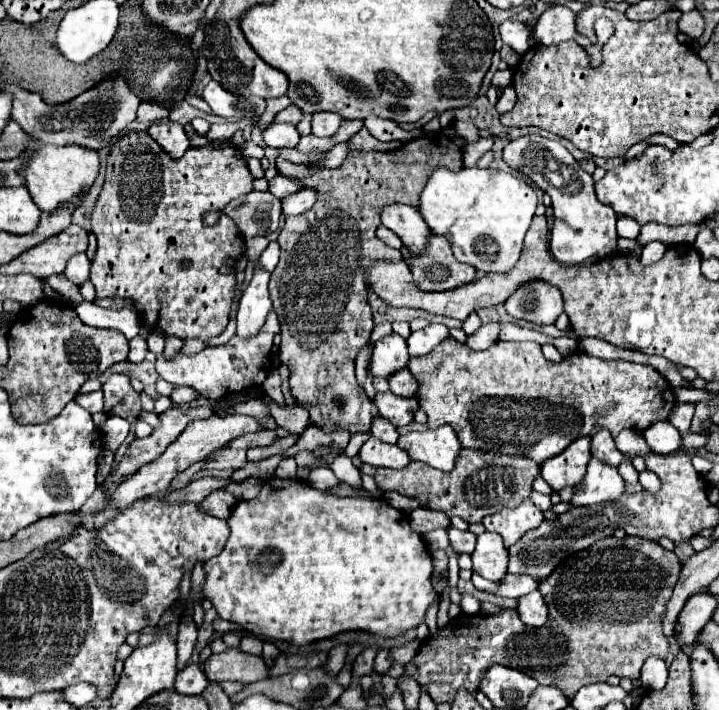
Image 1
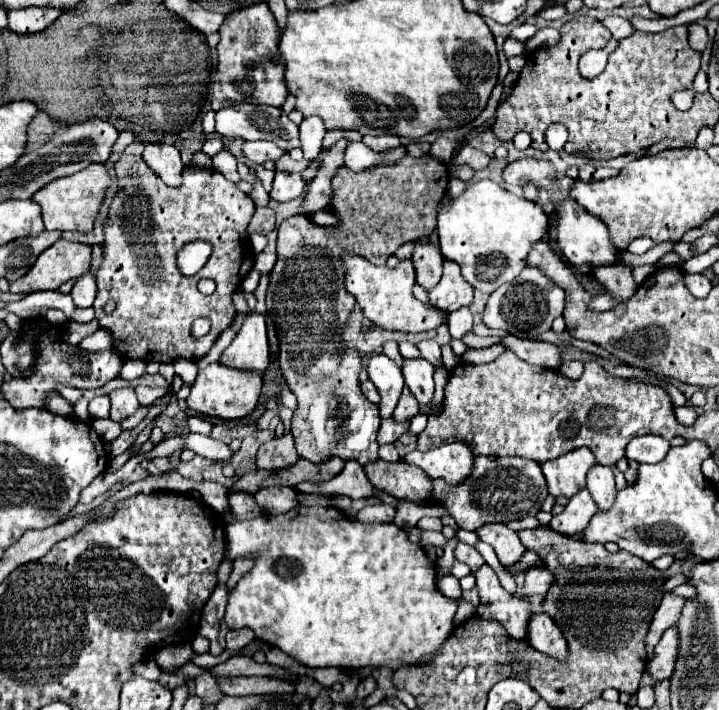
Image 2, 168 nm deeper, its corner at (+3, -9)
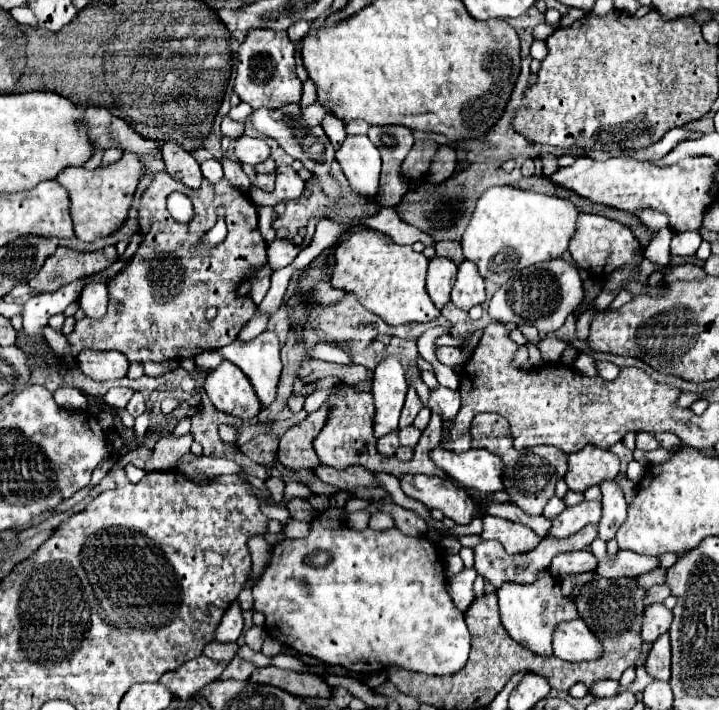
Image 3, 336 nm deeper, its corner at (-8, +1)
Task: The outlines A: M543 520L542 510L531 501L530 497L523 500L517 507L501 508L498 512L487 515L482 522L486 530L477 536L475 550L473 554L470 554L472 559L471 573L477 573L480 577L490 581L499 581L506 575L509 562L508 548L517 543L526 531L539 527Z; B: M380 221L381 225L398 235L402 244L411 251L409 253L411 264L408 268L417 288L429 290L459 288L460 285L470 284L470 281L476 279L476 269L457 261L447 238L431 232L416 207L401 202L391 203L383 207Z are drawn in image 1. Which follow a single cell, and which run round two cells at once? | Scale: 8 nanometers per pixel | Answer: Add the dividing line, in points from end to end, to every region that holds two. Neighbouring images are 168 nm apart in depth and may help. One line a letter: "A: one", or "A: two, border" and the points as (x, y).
A: two, border (485, 530), (496, 532), (507, 548)
B: two, border (432, 232), (427, 237), (421, 251), (411, 251)

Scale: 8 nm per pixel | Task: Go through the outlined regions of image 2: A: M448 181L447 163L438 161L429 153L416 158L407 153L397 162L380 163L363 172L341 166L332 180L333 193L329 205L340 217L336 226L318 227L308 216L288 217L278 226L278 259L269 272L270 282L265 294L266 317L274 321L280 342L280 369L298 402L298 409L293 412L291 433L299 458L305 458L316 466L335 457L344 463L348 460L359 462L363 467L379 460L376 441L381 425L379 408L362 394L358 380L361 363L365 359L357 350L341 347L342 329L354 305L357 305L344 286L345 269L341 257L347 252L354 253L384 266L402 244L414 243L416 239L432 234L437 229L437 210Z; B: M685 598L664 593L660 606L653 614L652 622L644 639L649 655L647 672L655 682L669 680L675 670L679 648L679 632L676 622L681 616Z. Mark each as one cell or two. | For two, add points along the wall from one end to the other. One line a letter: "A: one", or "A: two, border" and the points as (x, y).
A: one
B: two, border (675, 625), (669, 627), (661, 635), (650, 655)

